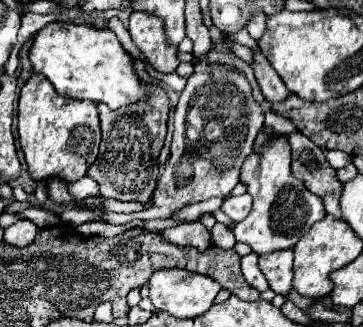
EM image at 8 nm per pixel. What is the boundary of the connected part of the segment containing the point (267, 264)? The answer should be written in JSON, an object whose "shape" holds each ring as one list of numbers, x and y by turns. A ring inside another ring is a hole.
{"shape":[[274,251,260,255,260,269,266,275,270,289,274,289,280,295,288,295,292,289,292,261,294,251]]}

